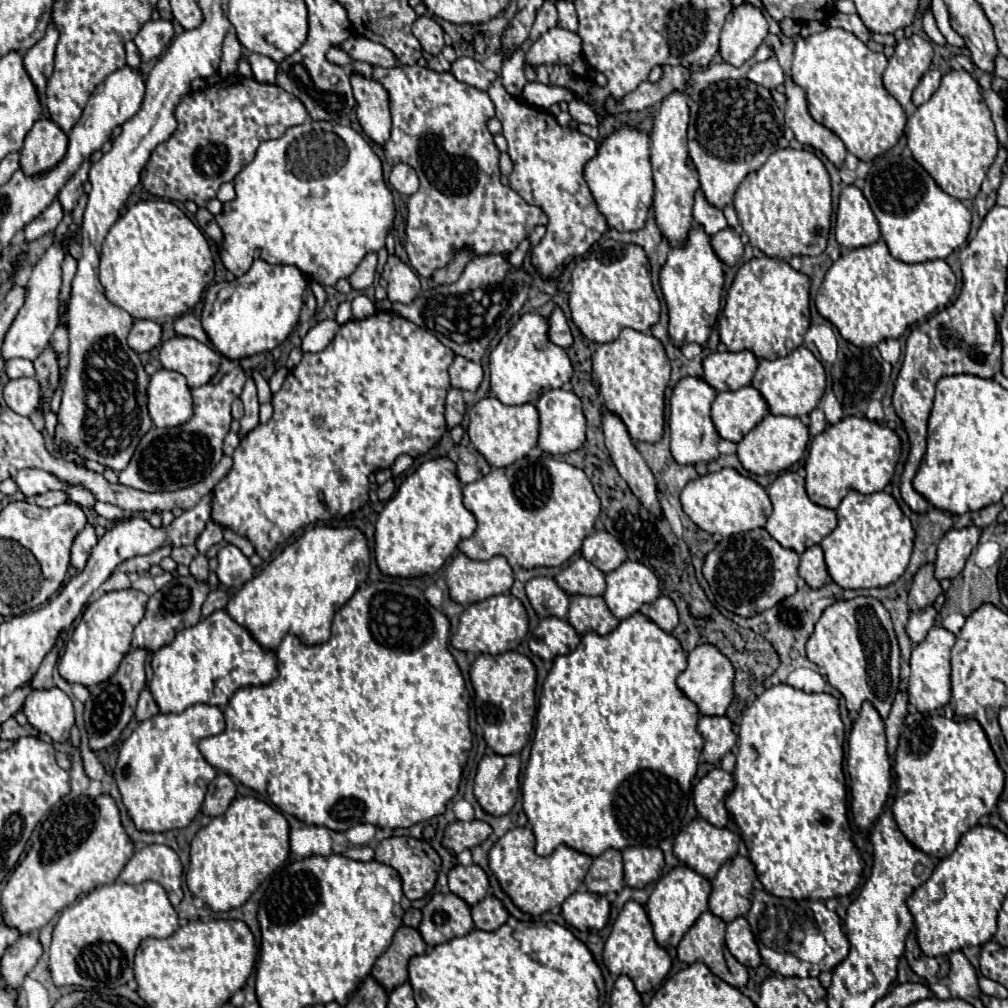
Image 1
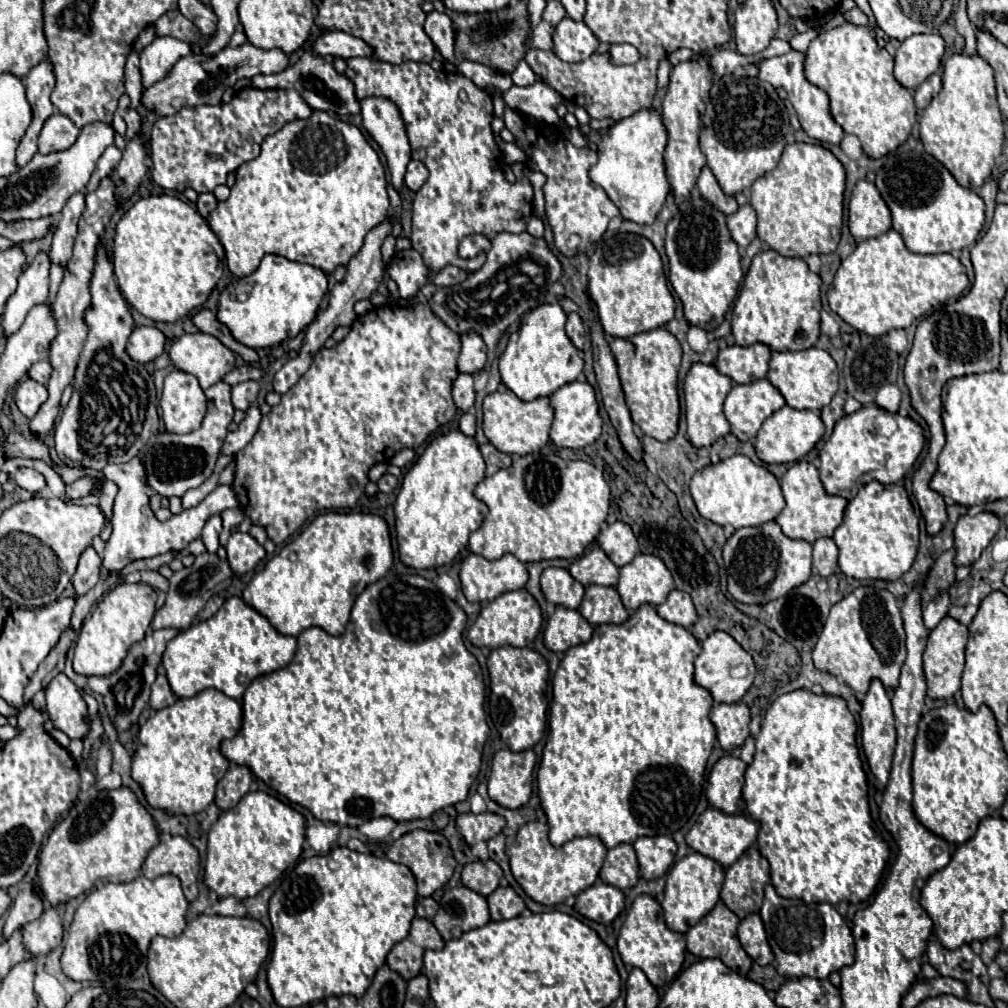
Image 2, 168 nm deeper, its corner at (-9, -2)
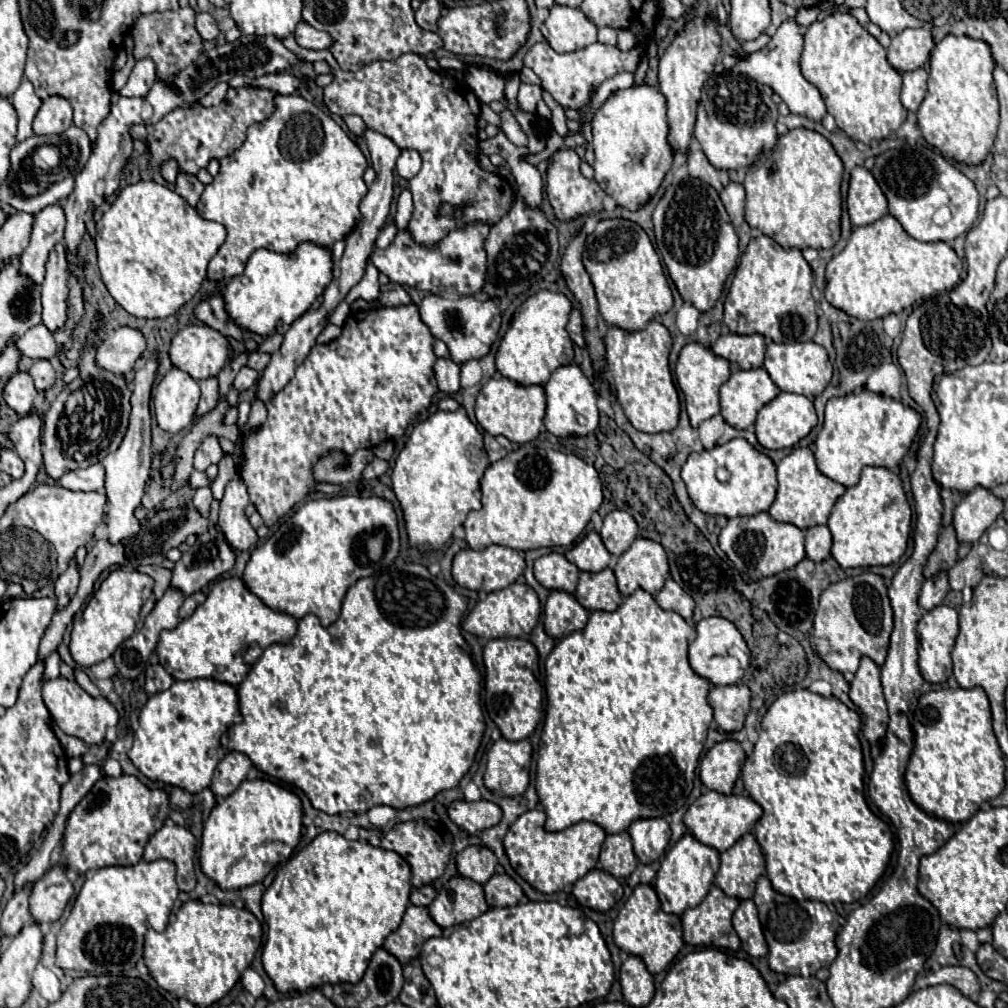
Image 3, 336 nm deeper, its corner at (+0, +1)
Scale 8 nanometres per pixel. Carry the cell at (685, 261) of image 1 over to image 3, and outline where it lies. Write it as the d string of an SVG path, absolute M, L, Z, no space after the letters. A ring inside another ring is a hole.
M693 177L669 187L653 211L653 225L657 249L661 251L669 277L683 301L691 303L701 313L711 311L721 297L725 279L735 269L739 255L737 233L717 191Z

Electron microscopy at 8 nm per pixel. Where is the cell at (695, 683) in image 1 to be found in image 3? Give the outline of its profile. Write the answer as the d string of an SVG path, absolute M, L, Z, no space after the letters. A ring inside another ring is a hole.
M707 617L703 621L697 623L697 637L695 641L689 645L689 663L691 669L707 679L711 685L735 685L745 674L745 669L741 667L741 663L737 661L737 657L733 657L729 651L737 647L741 649L747 657L749 657L749 649L741 637L741 633L737 631L737 627L721 617Z

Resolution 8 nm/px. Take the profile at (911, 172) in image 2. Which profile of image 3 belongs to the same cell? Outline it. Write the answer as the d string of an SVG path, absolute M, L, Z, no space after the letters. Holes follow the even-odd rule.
M903 145L889 149L875 159L871 173L887 197L889 215L917 241L951 243L955 237L967 233L979 215L979 193L975 185L931 147Z

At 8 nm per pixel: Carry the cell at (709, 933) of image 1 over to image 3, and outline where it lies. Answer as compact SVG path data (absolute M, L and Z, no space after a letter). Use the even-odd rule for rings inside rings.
M717 885L693 909L687 909L683 921L683 941L693 947L717 947L725 951L739 949L739 937L731 925L731 917L739 901L727 897Z

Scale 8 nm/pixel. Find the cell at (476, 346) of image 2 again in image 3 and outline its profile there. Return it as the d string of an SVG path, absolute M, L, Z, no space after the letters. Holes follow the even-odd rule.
M427 295L419 303L421 319L431 329L431 333L445 341L451 351L451 361L465 363L469 359L481 359L489 353L491 343L497 337L497 329L501 323L499 303L497 301L477 301L475 297L459 297L445 299L439 295Z

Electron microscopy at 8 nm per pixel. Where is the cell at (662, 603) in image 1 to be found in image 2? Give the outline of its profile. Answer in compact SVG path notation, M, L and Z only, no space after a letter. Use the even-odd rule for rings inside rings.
M672 590L670 596L666 598L666 602L660 604L656 610L664 620L680 624L684 628L690 628L698 618L690 594L682 592L682 590Z

